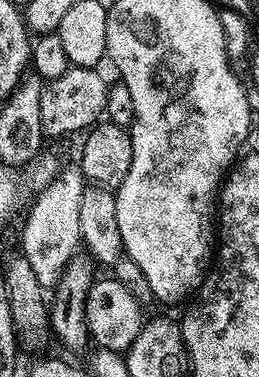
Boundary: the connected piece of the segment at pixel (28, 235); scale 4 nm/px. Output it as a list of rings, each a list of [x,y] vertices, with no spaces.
[[[77,165],[63,167],[50,182],[36,195],[27,211],[28,218],[22,228],[20,252],[26,256],[38,282],[46,288],[55,287],[61,272],[68,262],[77,255],[81,247],[79,227],[79,205],[86,179]]]

